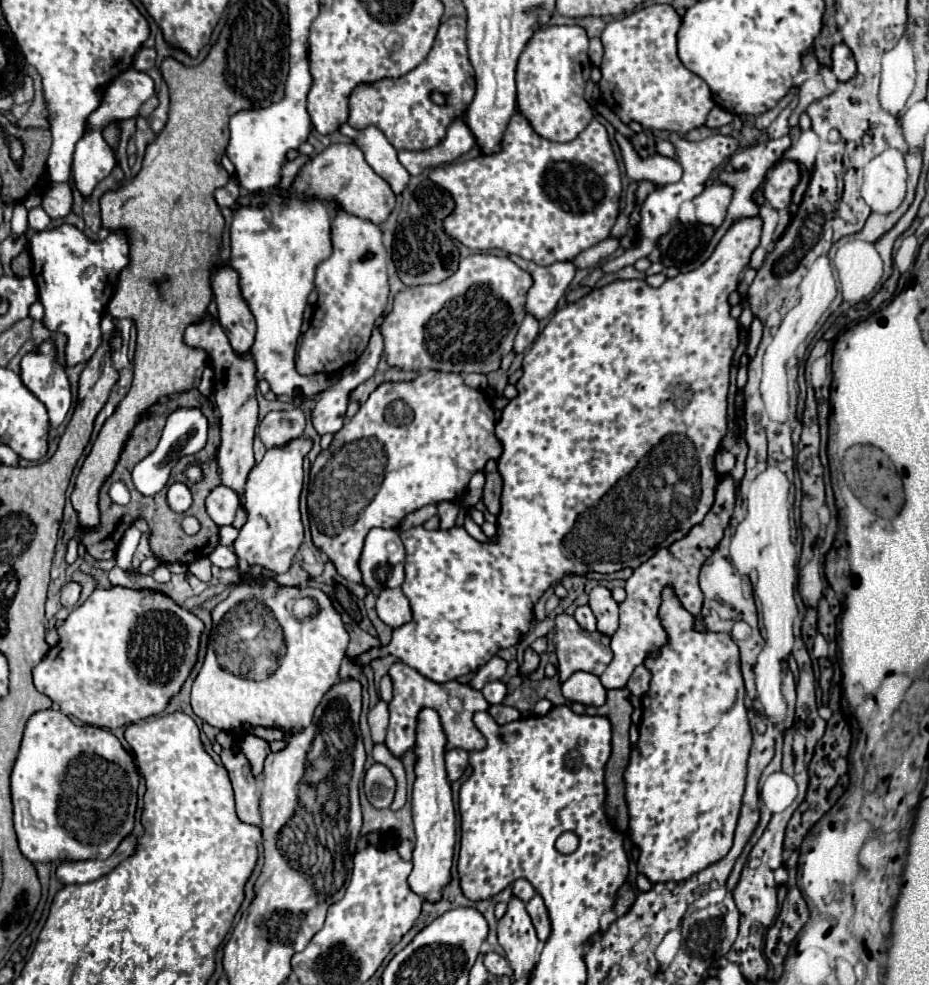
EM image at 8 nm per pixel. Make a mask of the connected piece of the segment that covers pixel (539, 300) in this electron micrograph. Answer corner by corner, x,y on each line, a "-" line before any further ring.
509,255
509,259
515,265
519,265
523,271
527,271
535,281
527,293
527,303
525,303
527,313
533,315
537,321
547,319
559,305
569,283
573,281
575,265
571,261
563,261
563,263
553,263
553,265
541,267
537,263
517,257
517,255

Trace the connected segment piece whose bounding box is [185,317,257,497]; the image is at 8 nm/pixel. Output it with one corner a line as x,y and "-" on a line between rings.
209,317
201,325
189,325
185,331
185,343
191,347
201,347
209,353
213,371
215,371
215,405
221,419
221,447
217,453
219,475
225,487
233,489
239,497
243,497
245,481
249,471
255,465
253,459
253,435
257,427
257,401
255,401
255,363
251,353
237,357
227,343
227,335
223,333
219,323
209,323

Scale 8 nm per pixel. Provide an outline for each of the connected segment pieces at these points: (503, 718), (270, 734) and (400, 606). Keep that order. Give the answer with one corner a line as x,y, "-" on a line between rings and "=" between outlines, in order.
491,705
489,709
489,715
497,721
499,725
505,725
509,721
517,721
521,717
521,713
513,707
507,707
507,705
=
257,727
257,729
251,729
249,733
251,733
251,735
255,735
255,737
265,739
265,741
271,745
271,749
273,749
273,751
279,751
279,749
283,749
283,747
285,747
283,731
279,731
279,729
265,729
265,727
=
383,589
377,597
377,615
383,623
409,623
411,607
401,589

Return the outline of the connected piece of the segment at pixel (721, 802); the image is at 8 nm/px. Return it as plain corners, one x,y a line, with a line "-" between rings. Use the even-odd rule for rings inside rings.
673,587
663,589
659,619
667,631
667,643
659,649
657,657
647,657
643,661
651,671
651,681
643,695
639,741
631,747
629,763
623,773
629,809
627,837
639,849
639,873
651,883
681,883
723,859
733,845
733,831
745,791
751,727
745,707
739,647
733,637
727,633
695,631
695,617
683,609

